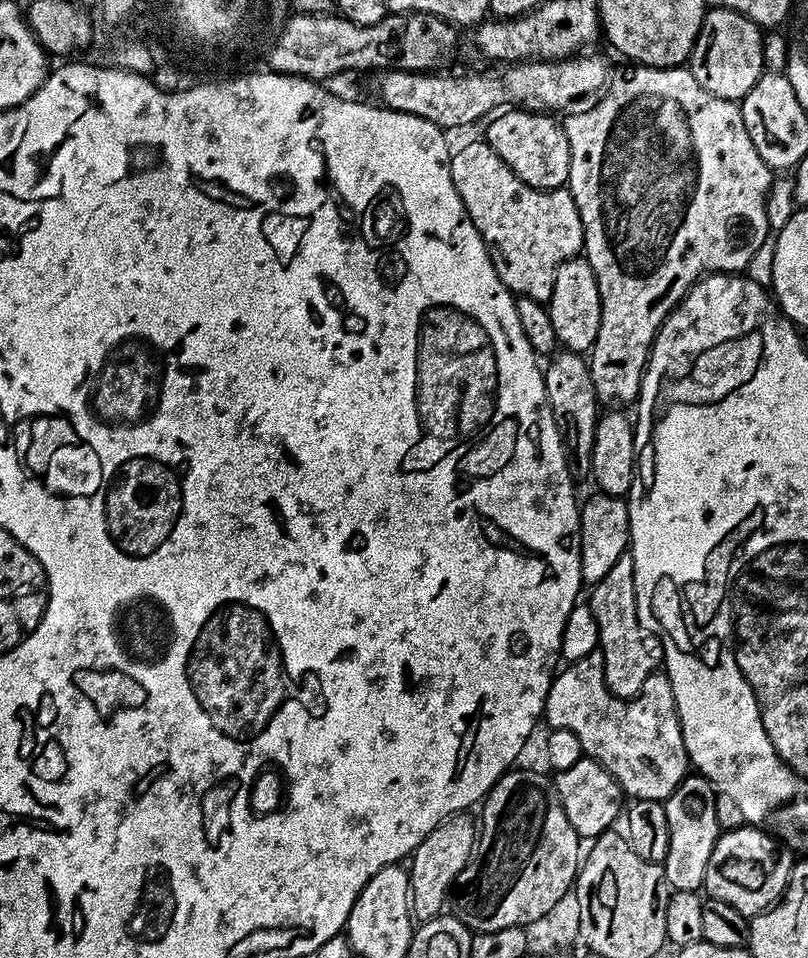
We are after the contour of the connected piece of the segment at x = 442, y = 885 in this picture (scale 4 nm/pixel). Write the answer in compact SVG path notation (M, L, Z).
M457 814L443 820L410 857L410 903L412 914L423 922L441 915L440 908L449 899L460 871L468 865L478 839L478 828L468 814Z

